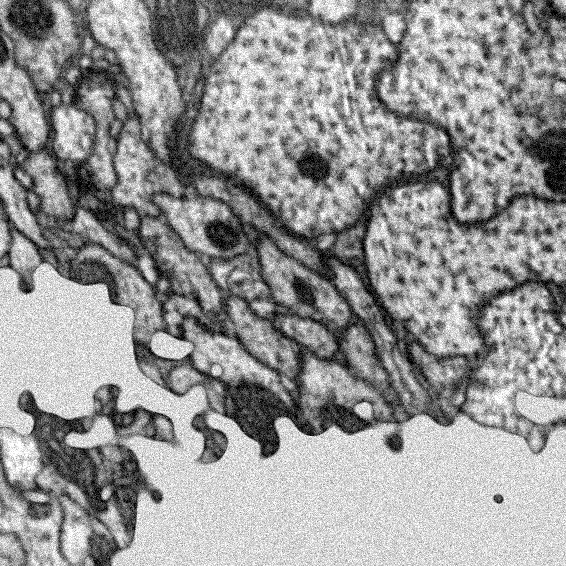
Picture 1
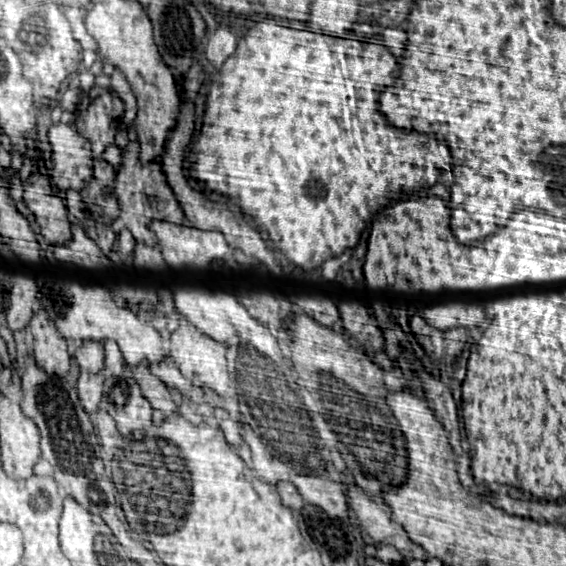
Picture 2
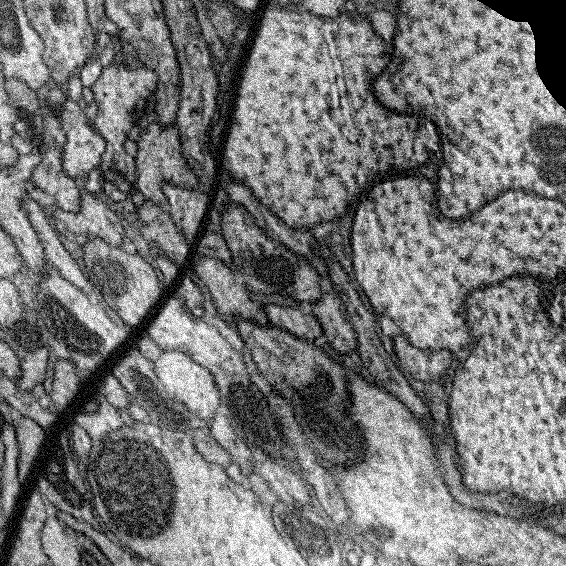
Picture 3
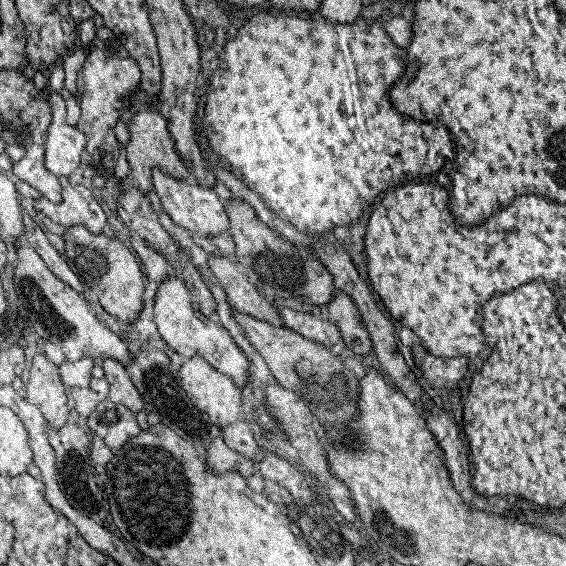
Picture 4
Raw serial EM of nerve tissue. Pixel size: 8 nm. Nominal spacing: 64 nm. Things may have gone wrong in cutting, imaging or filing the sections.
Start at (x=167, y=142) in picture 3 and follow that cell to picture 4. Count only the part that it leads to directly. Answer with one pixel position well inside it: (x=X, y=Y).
(x=151, y=146)

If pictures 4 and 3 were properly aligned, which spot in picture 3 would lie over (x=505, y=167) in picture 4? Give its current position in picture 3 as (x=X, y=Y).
(x=492, y=161)

